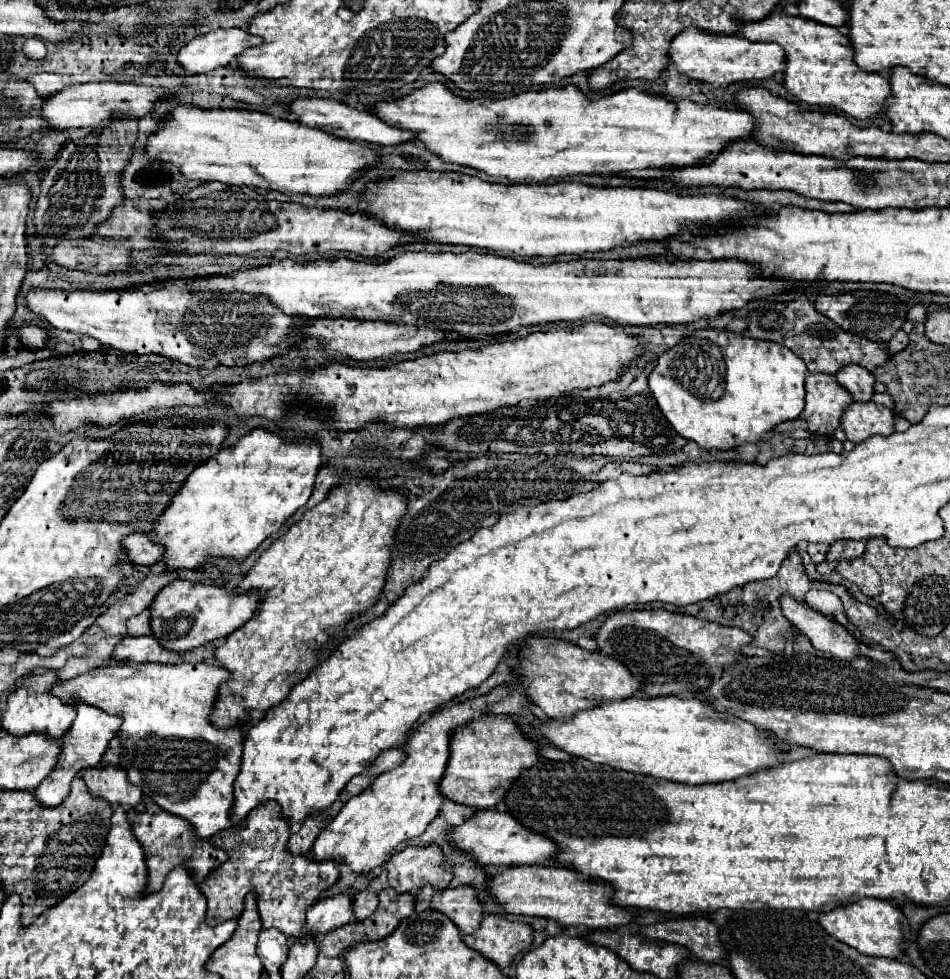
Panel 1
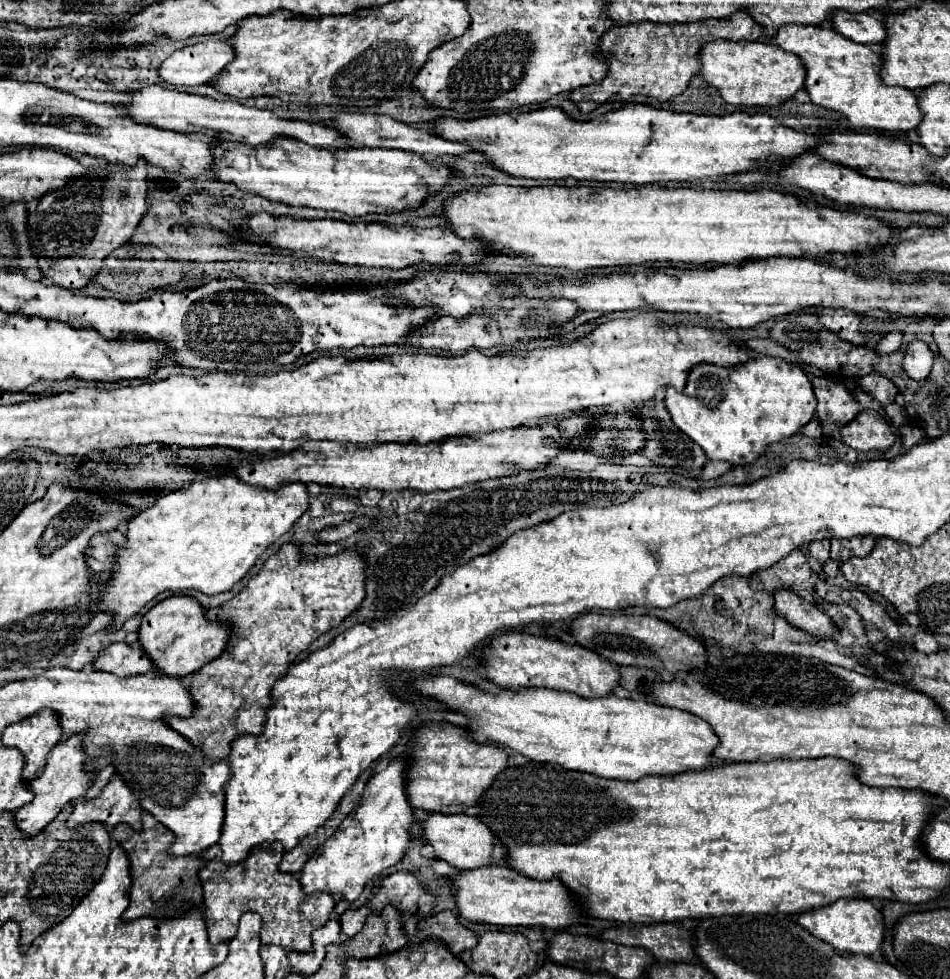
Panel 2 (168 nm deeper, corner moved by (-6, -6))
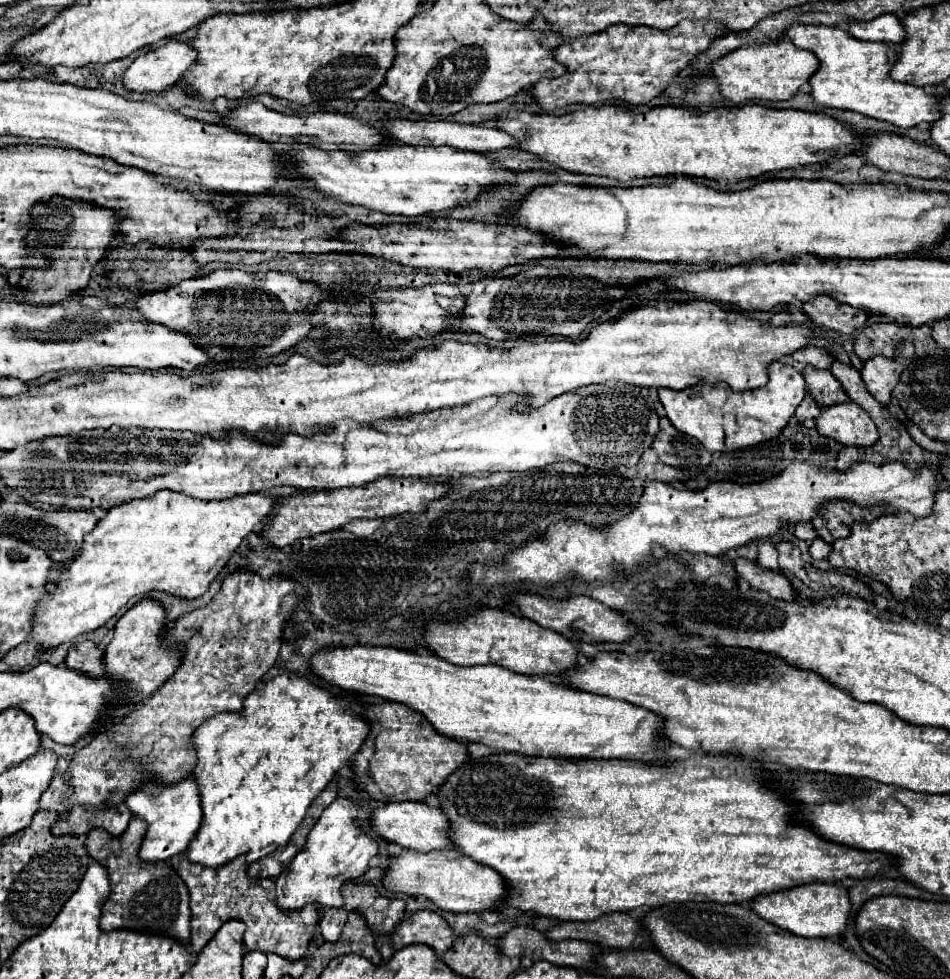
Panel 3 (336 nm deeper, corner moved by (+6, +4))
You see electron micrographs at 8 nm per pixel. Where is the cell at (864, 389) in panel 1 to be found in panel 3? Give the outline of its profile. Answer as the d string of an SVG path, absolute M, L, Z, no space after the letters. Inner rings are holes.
M877 355L869 361L865 361L863 369L861 369L861 377L863 377L869 393L883 405L889 403L891 391L897 385L899 375L901 375L899 365L893 359L887 359L883 355Z

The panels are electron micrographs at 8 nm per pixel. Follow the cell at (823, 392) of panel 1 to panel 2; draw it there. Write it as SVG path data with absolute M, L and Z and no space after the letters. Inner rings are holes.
M813 377L813 391L817 397L817 413L825 433L833 433L847 425L857 413L859 403L847 387L835 377Z

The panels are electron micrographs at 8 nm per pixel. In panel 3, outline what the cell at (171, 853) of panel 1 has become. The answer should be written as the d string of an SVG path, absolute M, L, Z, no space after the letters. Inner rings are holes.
M133 815L129 829L123 831L121 837L111 837L105 829L91 829L87 833L87 849L95 861L107 865L109 881L111 881L111 897L103 905L101 929L135 929L145 933L167 933L187 945L189 927L191 927L191 907L189 907L189 891L183 879L175 873L167 863L145 863L137 857L141 841L145 837L147 823Z

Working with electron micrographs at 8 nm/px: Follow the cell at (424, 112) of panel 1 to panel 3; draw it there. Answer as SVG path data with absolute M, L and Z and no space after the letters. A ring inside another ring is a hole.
M755 103L743 107L715 107L705 115L689 115L683 107L653 107L647 113L635 113L619 105L601 105L587 107L585 111L567 113L561 117L555 115L535 115L529 107L509 109L495 117L495 129L509 135L517 135L517 147L521 151L533 153L537 161L547 161L549 165L561 167L573 173L603 175L617 179L621 183L633 177L649 175L693 175L717 179L723 185L735 183L741 179L759 177L767 171L779 171L797 165L825 163L829 157L843 157L857 149L857 137L849 131L847 125L831 119L825 113L807 113L795 109L769 109Z

